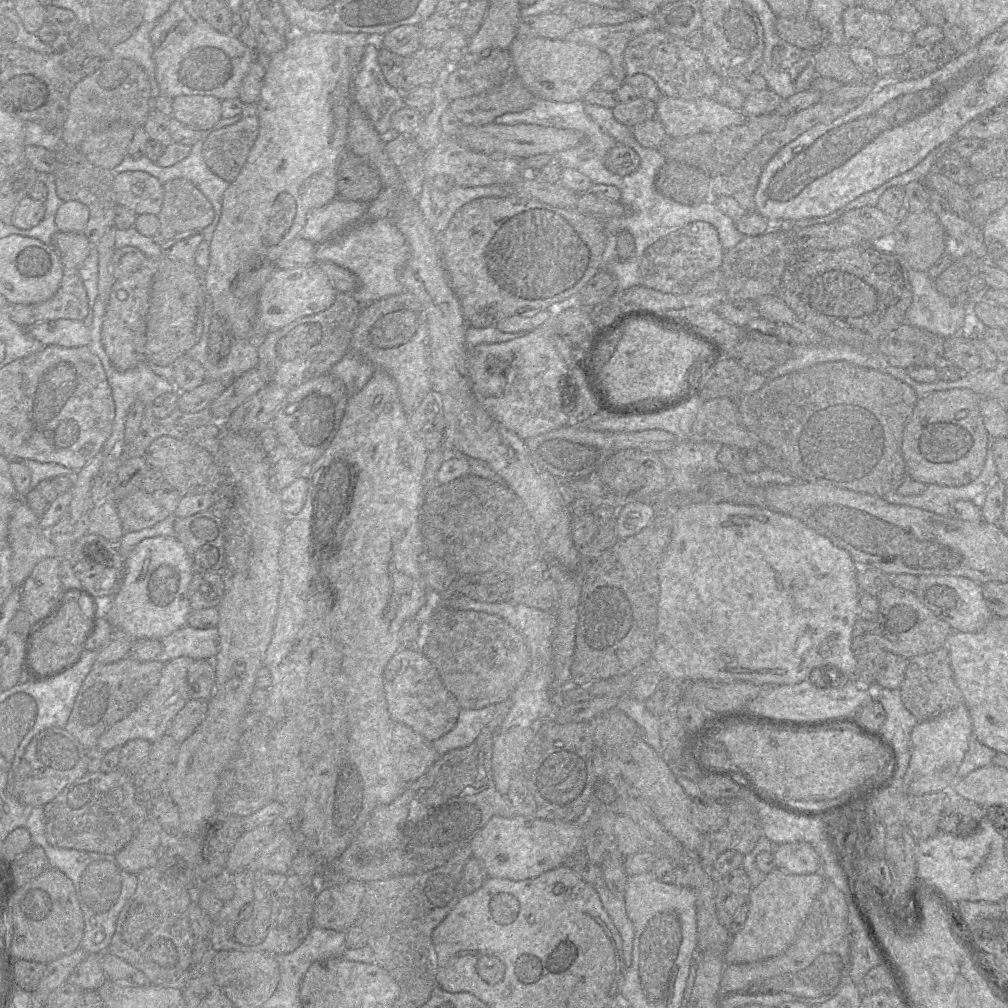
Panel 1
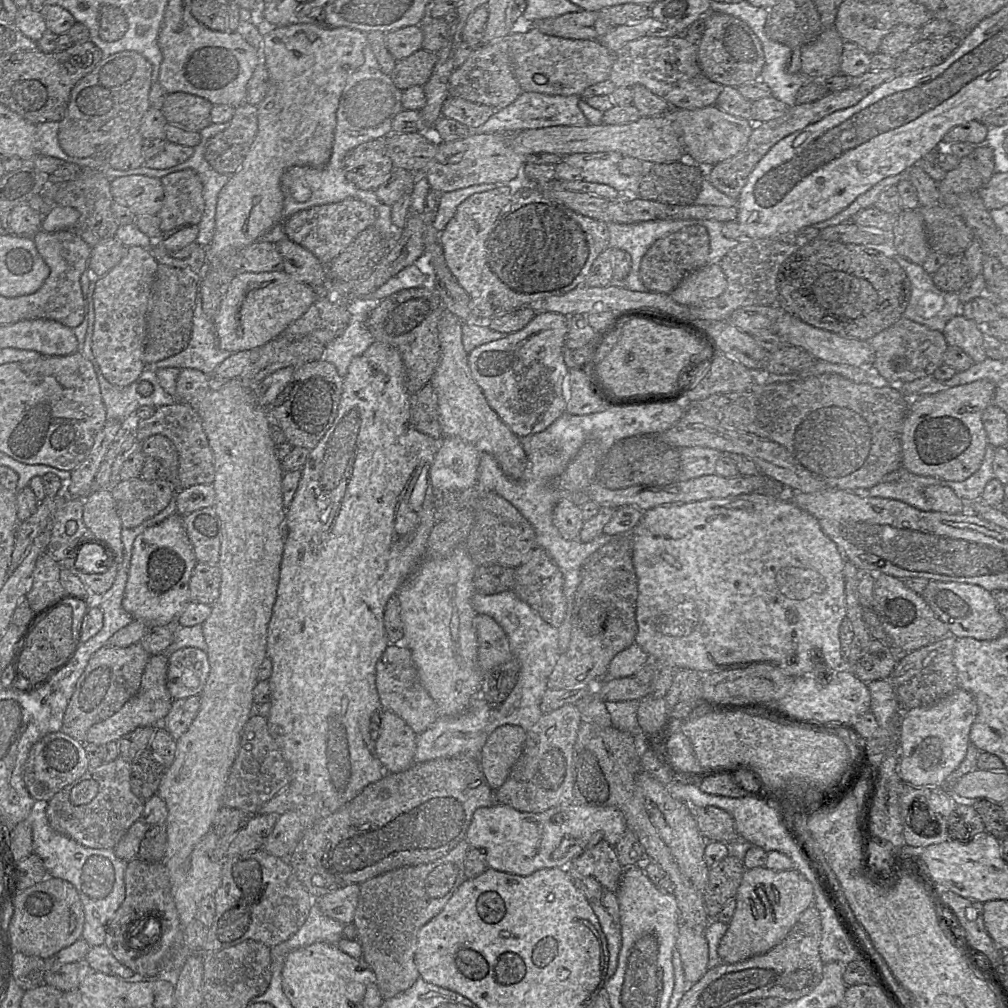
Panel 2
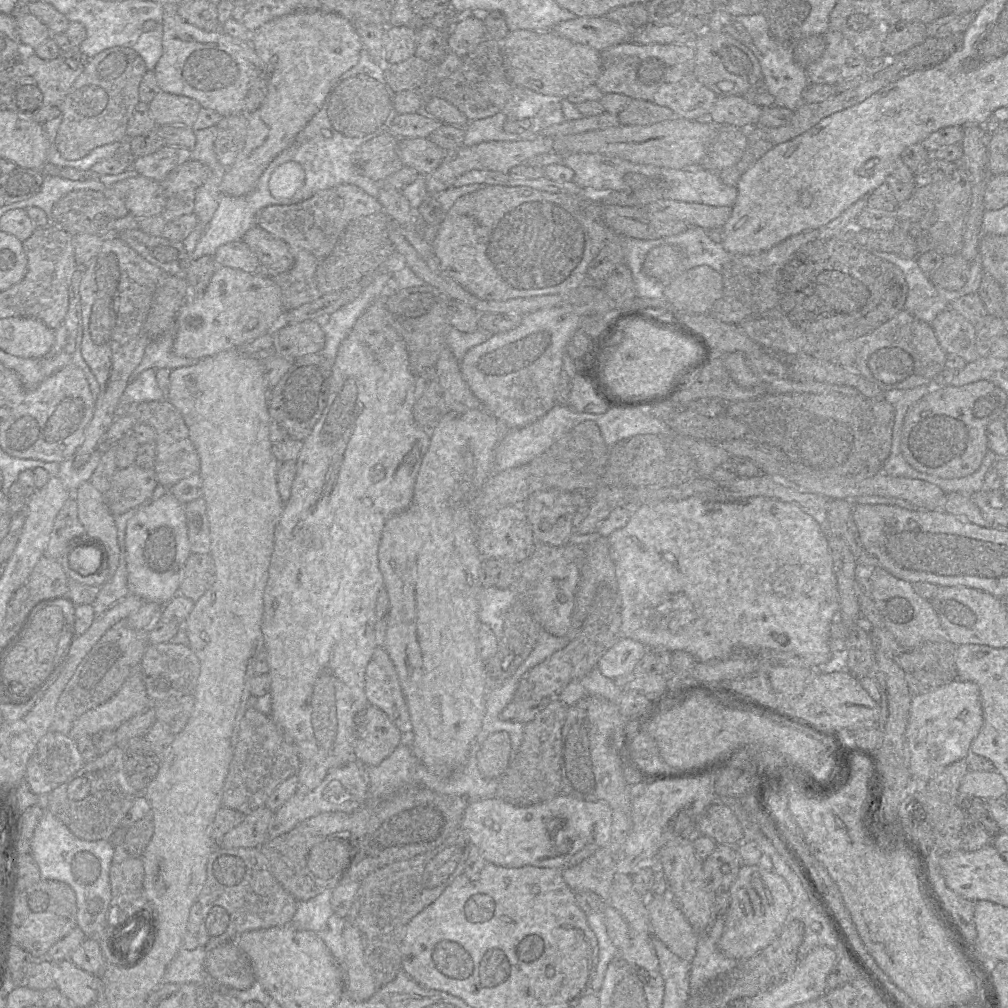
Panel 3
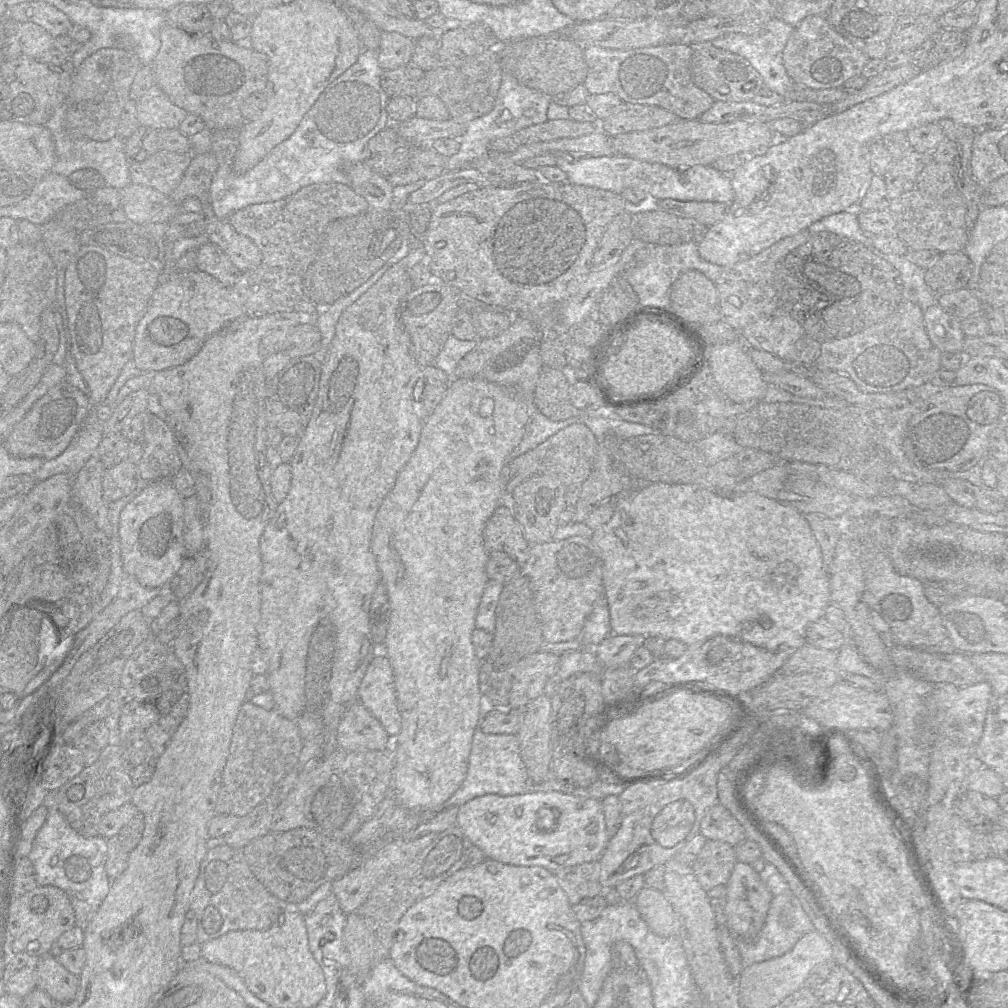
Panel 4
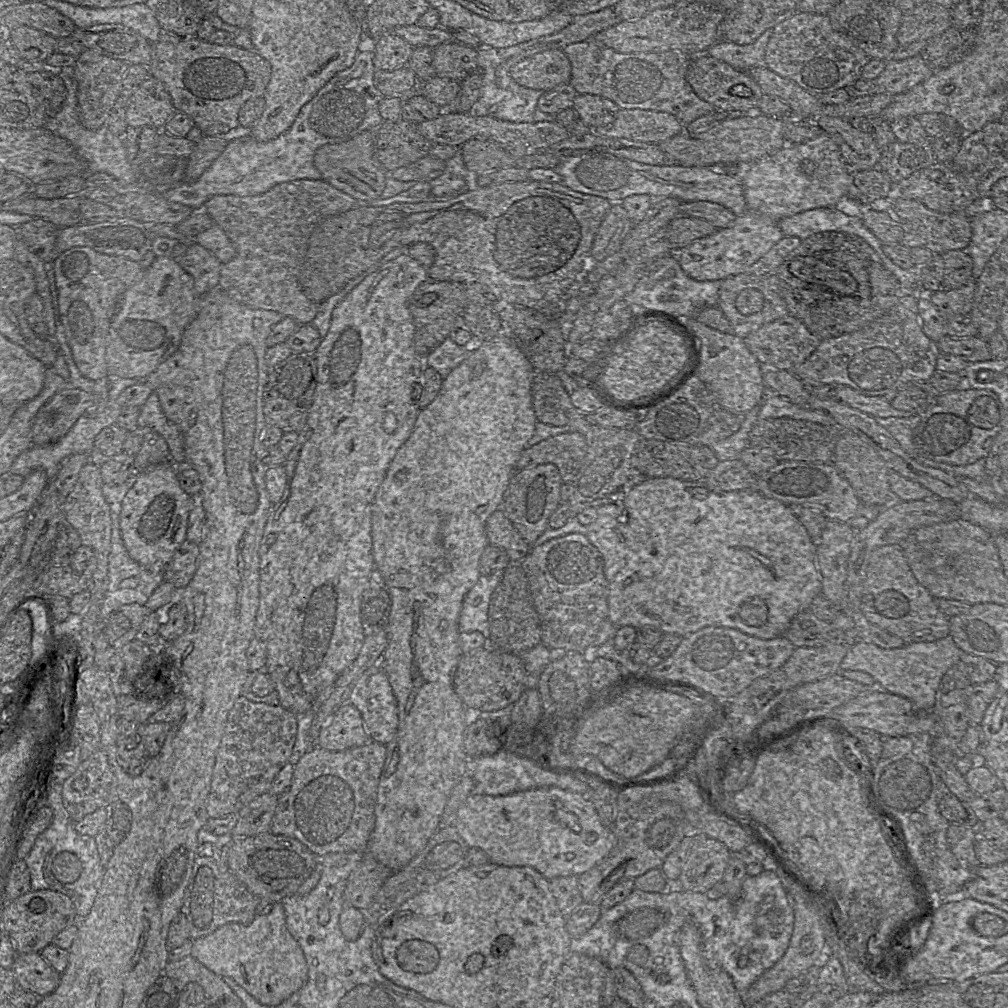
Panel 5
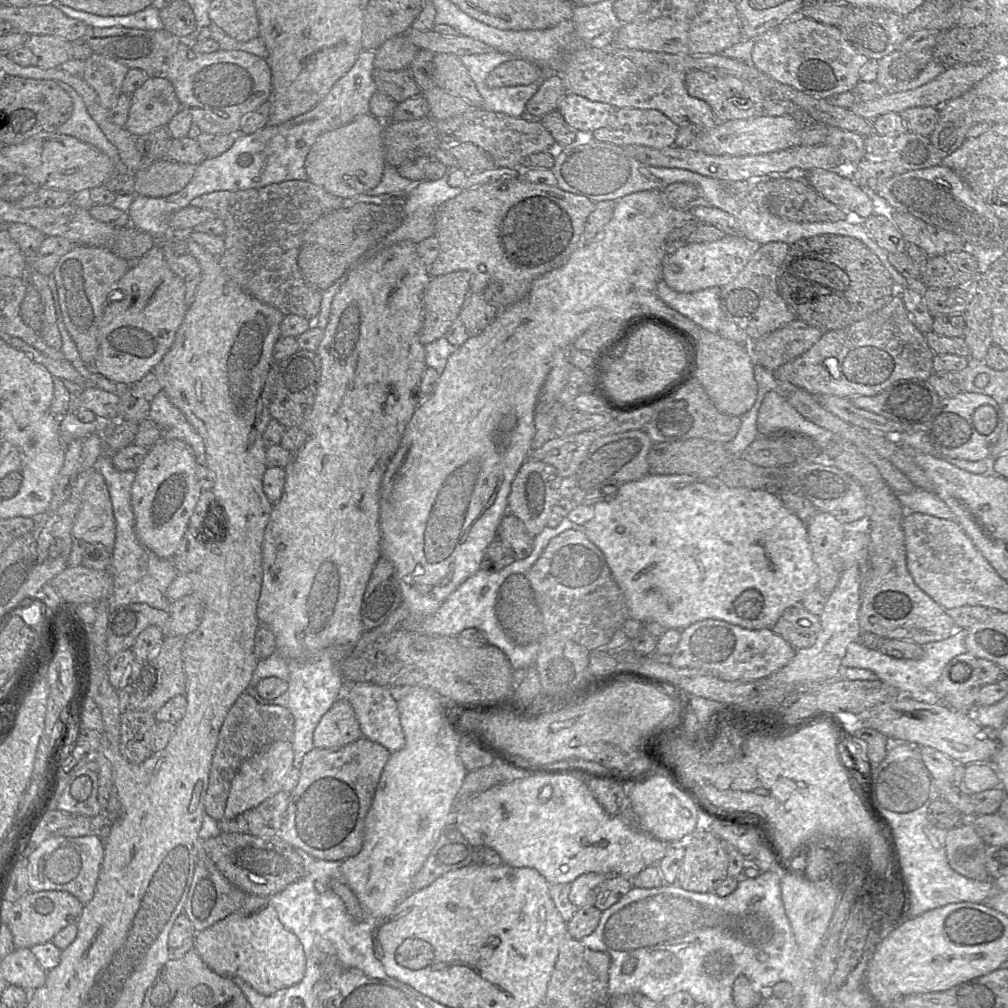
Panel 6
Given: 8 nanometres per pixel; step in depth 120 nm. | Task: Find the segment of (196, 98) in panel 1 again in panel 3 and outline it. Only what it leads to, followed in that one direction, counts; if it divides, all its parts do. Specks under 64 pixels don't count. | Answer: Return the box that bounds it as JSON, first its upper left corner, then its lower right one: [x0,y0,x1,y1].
[148,91,201,128]

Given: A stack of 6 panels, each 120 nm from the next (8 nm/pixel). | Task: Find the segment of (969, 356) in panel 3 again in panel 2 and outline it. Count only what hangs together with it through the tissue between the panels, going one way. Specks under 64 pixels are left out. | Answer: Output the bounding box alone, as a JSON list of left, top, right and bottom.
[942,314,988,363]

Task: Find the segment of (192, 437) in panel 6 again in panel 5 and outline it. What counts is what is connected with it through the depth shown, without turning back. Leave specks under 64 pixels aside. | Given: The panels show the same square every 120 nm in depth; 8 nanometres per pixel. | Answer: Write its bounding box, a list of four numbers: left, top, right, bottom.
[139,392,186,463]

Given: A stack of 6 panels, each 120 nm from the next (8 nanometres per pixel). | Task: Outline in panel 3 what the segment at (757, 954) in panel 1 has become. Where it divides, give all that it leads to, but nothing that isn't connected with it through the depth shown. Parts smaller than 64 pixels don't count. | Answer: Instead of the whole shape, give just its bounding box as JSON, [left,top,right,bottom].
[718,865,793,962]

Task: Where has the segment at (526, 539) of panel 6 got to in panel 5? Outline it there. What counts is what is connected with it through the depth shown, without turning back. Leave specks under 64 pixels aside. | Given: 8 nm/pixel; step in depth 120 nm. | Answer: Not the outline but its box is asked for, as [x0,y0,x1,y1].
[487,509,531,563]

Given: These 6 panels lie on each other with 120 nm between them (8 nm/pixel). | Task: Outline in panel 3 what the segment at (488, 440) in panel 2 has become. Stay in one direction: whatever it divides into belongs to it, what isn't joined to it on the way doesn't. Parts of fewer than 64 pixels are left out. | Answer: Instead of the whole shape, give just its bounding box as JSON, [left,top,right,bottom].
[435,347,482,414]

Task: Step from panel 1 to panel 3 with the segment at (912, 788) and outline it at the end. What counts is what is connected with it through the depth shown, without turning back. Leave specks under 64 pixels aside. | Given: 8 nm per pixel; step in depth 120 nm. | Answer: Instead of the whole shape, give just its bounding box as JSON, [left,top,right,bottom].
[906,679,983,784]

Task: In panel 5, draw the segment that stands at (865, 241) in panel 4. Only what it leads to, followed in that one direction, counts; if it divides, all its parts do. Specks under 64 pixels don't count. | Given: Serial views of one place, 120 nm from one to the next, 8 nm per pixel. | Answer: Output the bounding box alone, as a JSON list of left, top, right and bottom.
[779,208,887,260]

